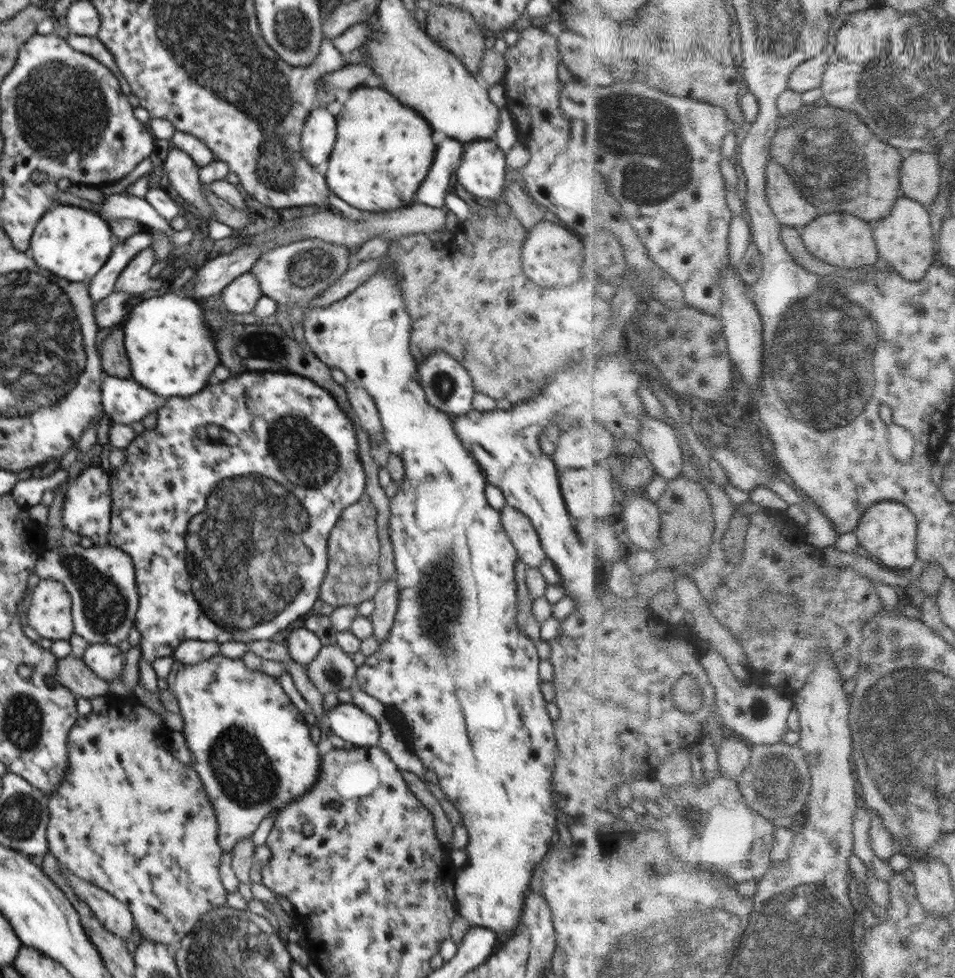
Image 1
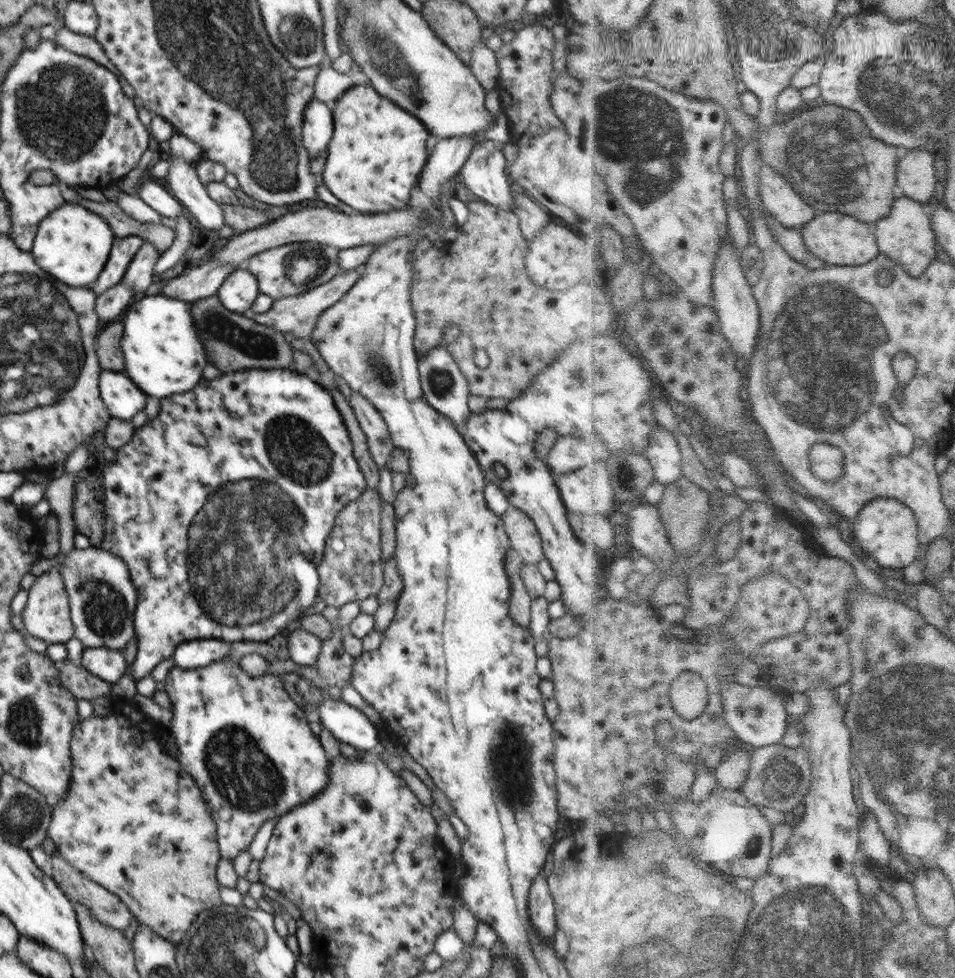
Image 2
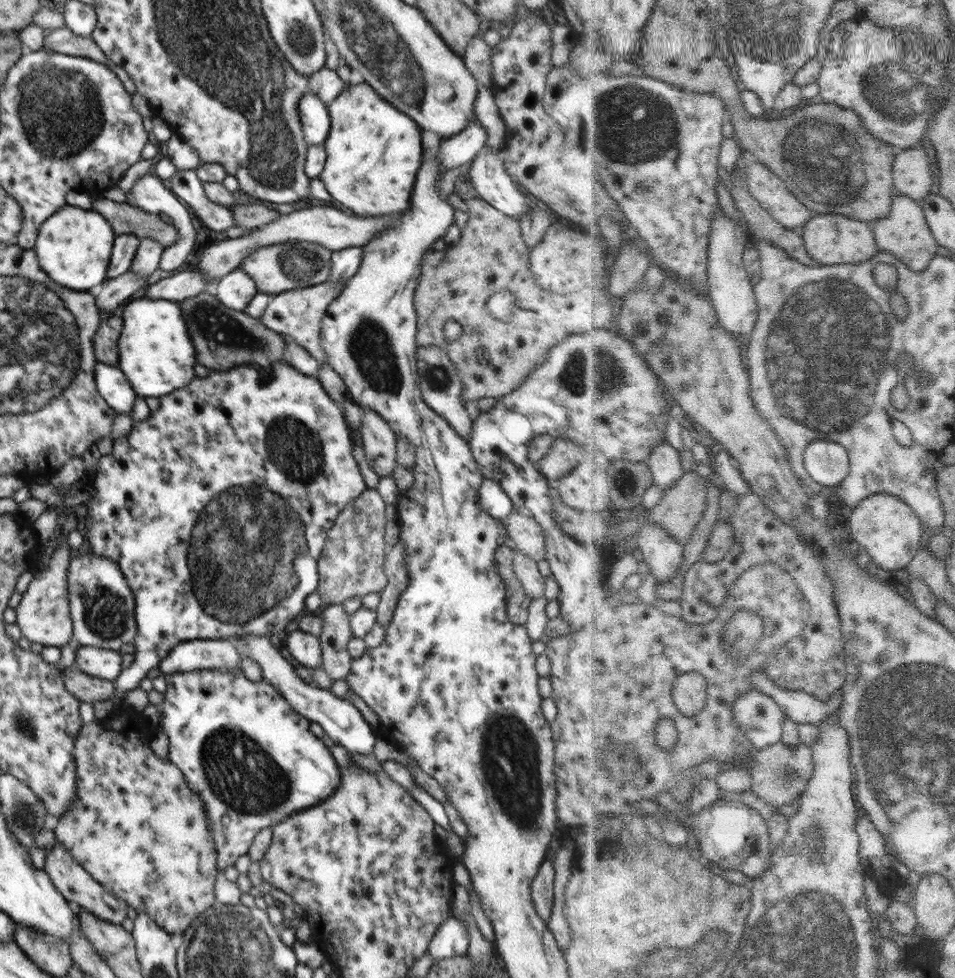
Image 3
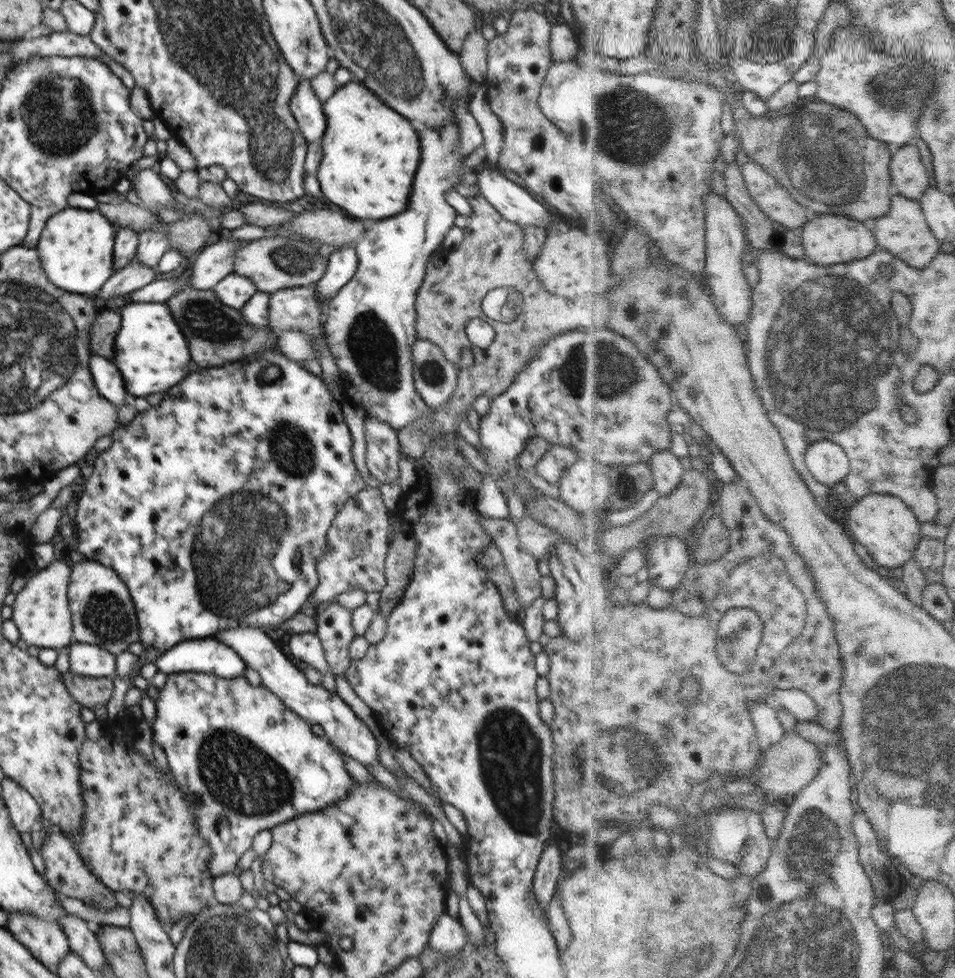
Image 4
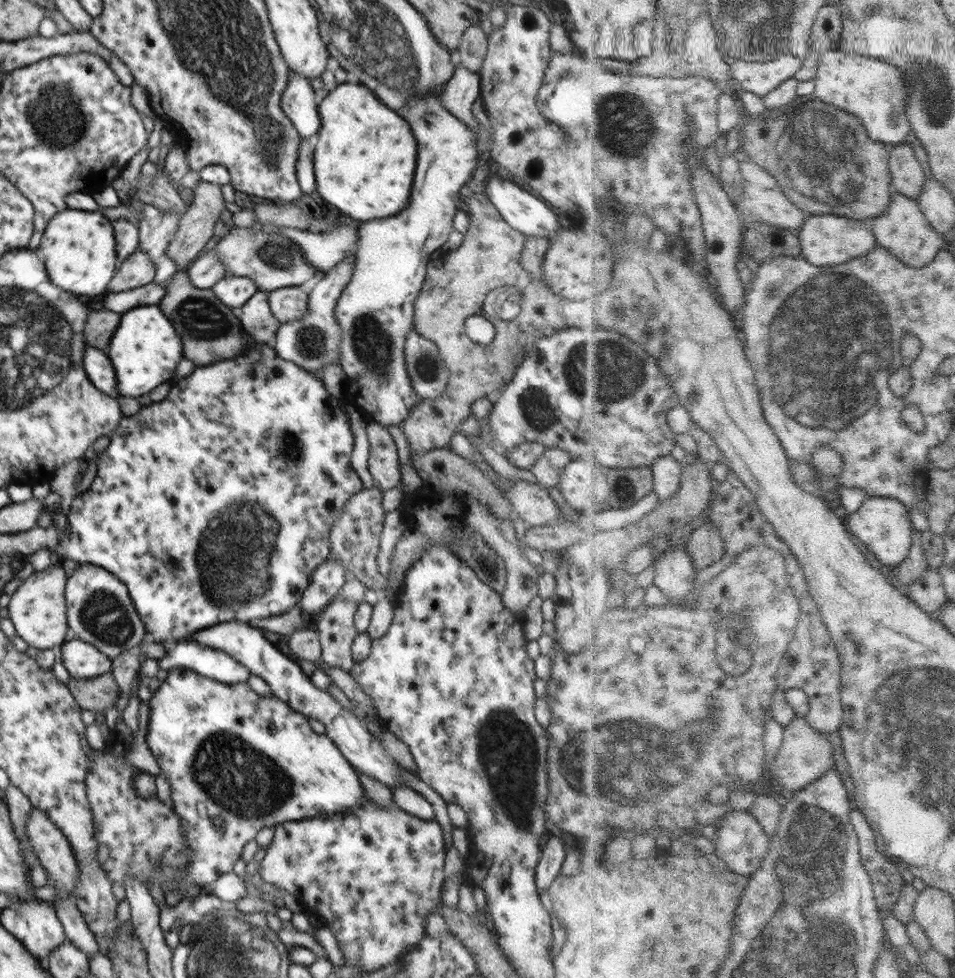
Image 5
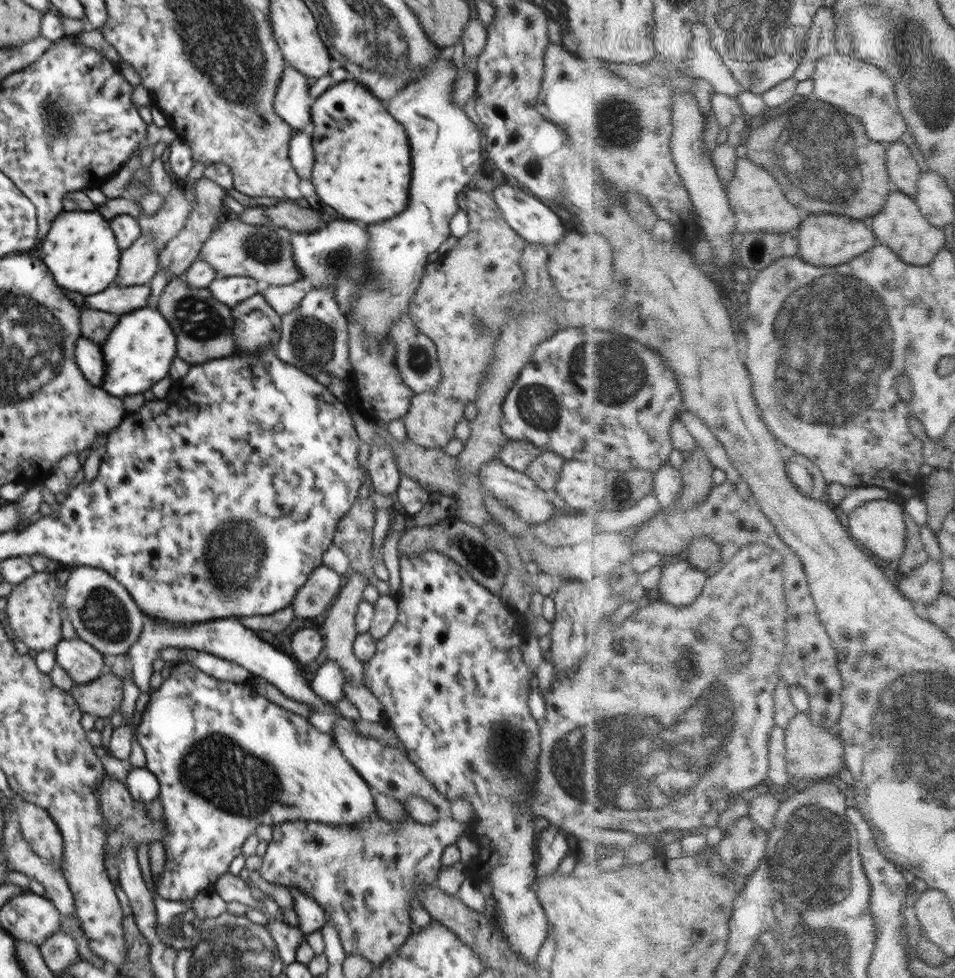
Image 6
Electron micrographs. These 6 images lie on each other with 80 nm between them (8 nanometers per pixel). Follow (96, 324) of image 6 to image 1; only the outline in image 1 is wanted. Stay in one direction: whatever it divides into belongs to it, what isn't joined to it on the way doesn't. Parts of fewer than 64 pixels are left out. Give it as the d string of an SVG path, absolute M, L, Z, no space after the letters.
M122 325L108 330L98 343L103 371L114 377L131 379L131 370L124 346L124 331Z

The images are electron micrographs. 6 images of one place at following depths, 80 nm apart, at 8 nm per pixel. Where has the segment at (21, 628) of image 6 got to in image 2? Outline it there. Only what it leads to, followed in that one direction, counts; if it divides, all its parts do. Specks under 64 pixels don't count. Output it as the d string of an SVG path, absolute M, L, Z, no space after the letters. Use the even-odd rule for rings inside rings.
M64 474L61 478L49 482L43 498L50 502L52 512L59 520L60 551L69 551L74 547L76 534L72 520L73 484L77 474ZM55 566L46 574L36 577L28 591L28 600L21 615L22 626L26 633L45 640L48 645L66 644L74 637L74 628L70 616L69 596L59 568Z

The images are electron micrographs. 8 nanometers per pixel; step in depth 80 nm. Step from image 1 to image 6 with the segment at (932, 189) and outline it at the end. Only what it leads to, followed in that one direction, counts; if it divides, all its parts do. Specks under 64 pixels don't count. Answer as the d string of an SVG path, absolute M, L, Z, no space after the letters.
M901 140L891 143L888 146L888 162L895 189L916 197L920 192L919 182L923 172L912 156L910 146Z

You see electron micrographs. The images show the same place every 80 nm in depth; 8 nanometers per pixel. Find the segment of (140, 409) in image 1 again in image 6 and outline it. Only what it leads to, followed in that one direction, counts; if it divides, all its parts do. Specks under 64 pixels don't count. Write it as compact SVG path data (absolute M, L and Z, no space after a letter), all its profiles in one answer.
M80 336L74 347L74 362L90 385L102 387L106 366L100 345Z

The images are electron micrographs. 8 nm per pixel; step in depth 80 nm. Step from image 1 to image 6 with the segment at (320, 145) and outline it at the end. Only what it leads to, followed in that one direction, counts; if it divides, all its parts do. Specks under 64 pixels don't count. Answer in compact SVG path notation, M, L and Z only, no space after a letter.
M286 63L273 105L278 116L295 130L310 130L314 126L308 101L309 87L306 75Z

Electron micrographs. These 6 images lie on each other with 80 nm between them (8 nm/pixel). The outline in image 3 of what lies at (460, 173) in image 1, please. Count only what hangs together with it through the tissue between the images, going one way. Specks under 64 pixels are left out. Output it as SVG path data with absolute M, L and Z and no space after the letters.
M484 147L470 163L467 170L470 182L480 198L497 208L501 213L520 220L532 207L539 205L531 196L522 191L513 178L505 171L501 156L492 148Z

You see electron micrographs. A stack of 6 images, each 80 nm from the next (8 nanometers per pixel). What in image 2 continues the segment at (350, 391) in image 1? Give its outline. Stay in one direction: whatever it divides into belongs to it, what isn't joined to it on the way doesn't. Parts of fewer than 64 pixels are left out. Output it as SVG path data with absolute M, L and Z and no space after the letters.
M351 392L349 404L365 434L372 458L379 468L389 468L389 460L395 445L392 444L381 414L359 392Z

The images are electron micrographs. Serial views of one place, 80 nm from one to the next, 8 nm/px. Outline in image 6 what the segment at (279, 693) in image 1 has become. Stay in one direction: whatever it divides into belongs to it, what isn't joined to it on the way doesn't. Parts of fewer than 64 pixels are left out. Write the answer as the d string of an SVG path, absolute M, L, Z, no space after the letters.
M188 662L174 664L170 670L171 675L163 680L159 688L150 694L148 704L138 718L138 742L144 750L146 757L145 768L153 772L159 782L159 798L163 804L164 824L166 824L166 837L162 839L165 849L166 862L161 877L154 878L154 886L159 897L168 901L185 902L193 900L210 884L218 881L219 876L229 872L231 862L242 853L242 846L248 837L256 833L260 825L280 825L286 821L314 821L330 826L352 826L362 824L362 821L372 820L376 813L374 797L367 782L358 774L358 771L346 760L335 739L328 733L316 729L307 718L296 715L280 705L266 699L255 692L247 683L226 682L213 676L204 674L201 670Z

